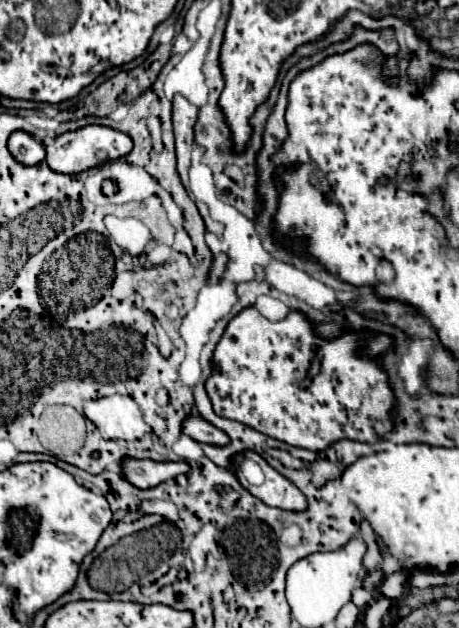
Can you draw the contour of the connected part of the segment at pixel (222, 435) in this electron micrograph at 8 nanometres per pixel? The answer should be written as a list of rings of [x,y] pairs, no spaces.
[[[187,417],[183,421],[183,433],[199,443],[207,443],[207,445],[217,445],[217,447],[225,447],[229,443],[229,437],[225,431],[209,425],[207,421],[203,421],[203,417]]]

